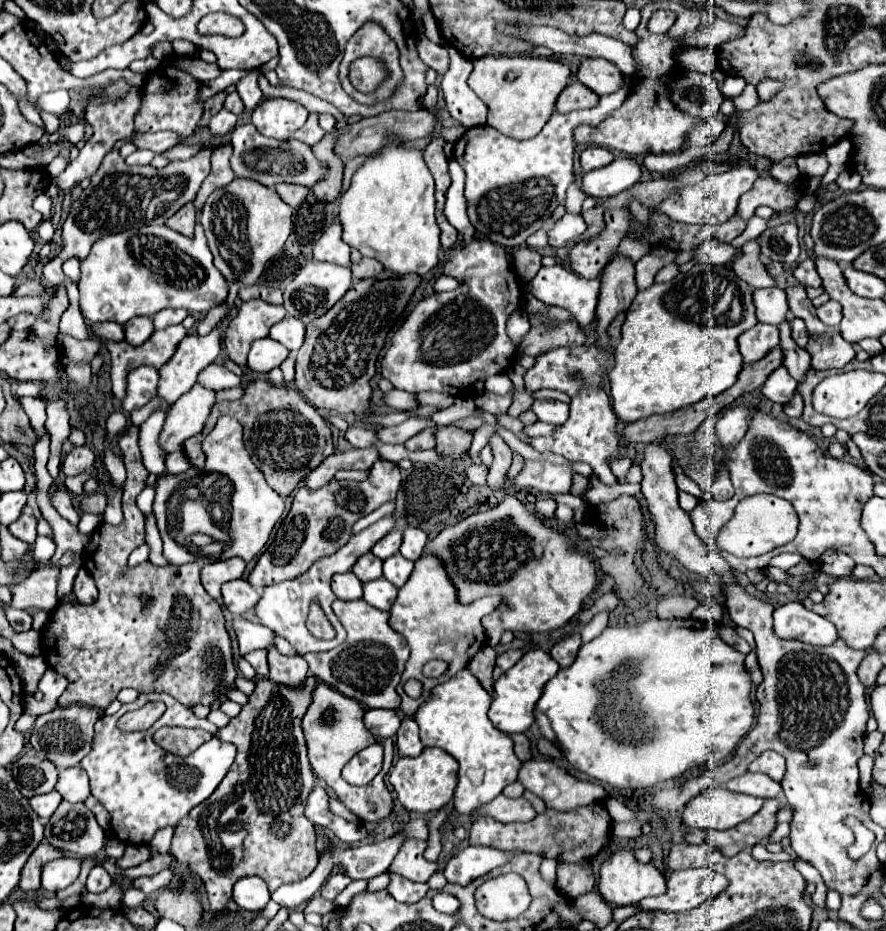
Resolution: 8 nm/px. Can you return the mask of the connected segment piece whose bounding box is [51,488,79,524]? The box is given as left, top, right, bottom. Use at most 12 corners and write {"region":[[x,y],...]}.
{"region":[[69,490],[53,492],[51,504],[71,524],[79,522],[79,512],[71,504]]}

